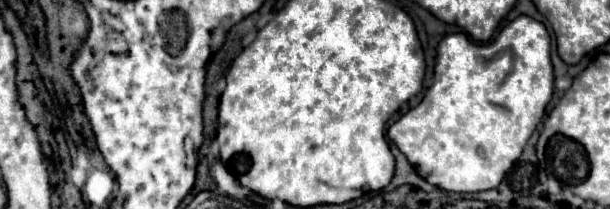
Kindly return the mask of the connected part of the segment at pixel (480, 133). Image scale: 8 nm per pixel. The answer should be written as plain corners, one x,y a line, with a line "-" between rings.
518,16
510,22
510,40
500,34
494,42
486,44
478,44
462,32
448,34
438,44
434,84
416,108
406,112
388,128
388,136
408,158
408,162
418,168
418,174
430,184
448,192
490,190
502,182
504,174
520,158
528,138
544,116
552,92
554,74
550,62
550,36
542,22
530,16

